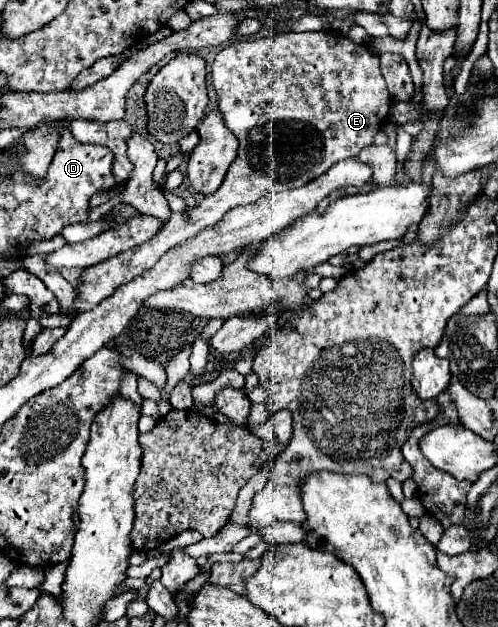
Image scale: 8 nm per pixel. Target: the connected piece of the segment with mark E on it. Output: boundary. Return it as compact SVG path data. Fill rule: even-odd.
M330 31L278 33L264 39L236 39L216 55L212 63L212 83L218 93L218 107L224 115L224 125L240 141L238 159L230 165L220 189L206 195L198 207L172 213L162 229L150 241L138 245L138 249L130 249L118 257L102 261L102 265L86 269L82 275L82 289L78 289L78 311L92 309L98 305L98 301L110 297L114 289L152 269L168 249L218 223L226 211L238 205L254 203L266 193L302 187L326 173L338 161L356 155L362 147L372 143L378 127L388 119L392 105L386 81L380 73L378 53L374 53L368 45L358 45L352 39Z

